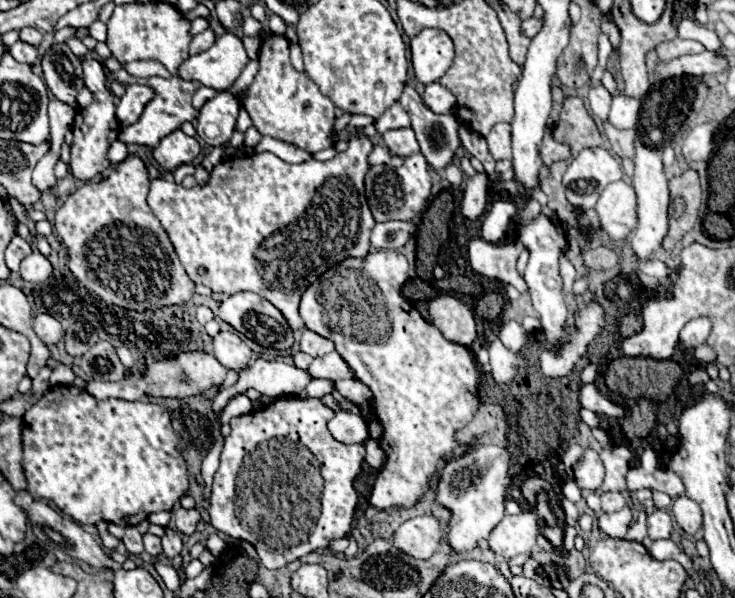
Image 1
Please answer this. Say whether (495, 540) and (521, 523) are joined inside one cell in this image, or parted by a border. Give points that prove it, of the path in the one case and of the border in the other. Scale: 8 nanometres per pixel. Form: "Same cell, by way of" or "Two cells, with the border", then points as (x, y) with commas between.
Same cell, by way of (512, 540)

